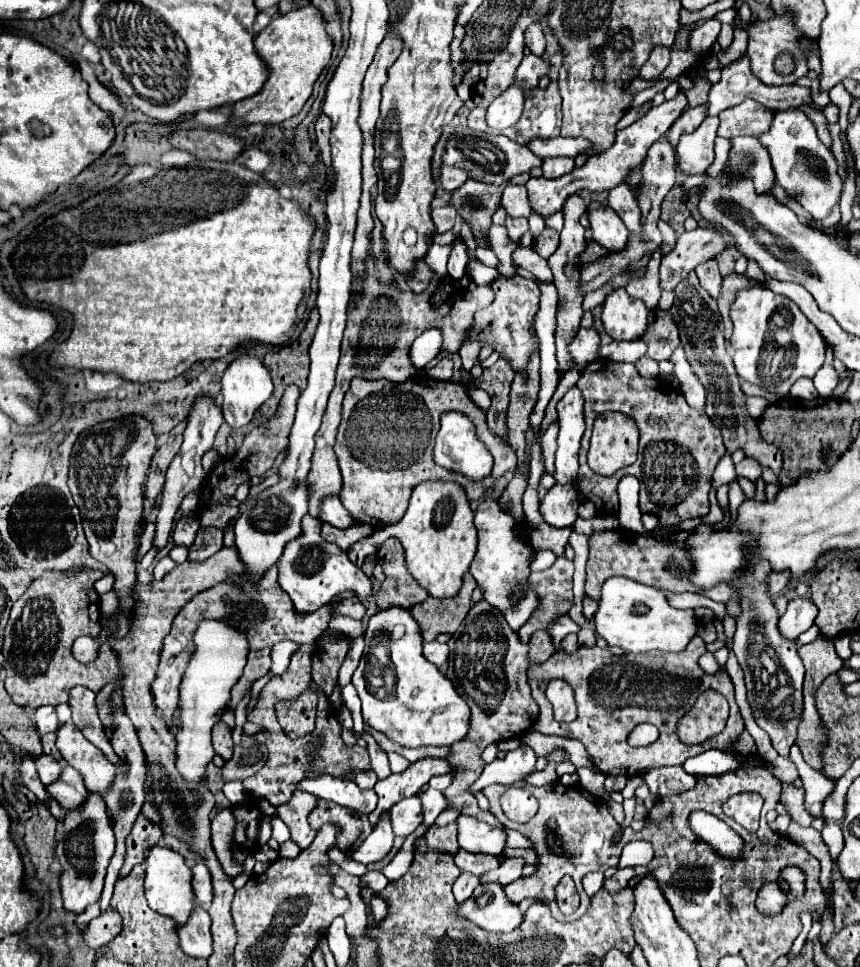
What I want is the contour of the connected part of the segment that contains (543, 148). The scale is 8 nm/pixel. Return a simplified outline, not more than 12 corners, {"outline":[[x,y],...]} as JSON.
{"outline":[[532,139],[528,149],[544,157],[576,157],[586,139]]}

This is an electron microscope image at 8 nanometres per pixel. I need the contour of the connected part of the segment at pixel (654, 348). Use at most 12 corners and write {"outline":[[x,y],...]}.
{"outline":[[654,309],[642,339],[648,357],[670,359],[680,345],[668,311]]}

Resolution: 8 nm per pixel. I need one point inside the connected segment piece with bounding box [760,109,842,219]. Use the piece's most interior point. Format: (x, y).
(792, 134)

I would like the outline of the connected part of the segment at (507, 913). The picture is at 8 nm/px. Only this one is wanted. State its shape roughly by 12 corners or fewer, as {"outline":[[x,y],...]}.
{"outline":[[496,883],[456,905],[456,917],[486,931],[522,923],[518,905]]}

